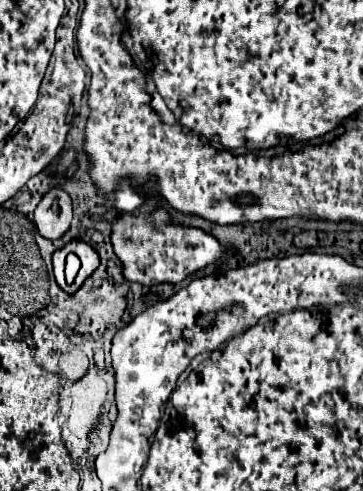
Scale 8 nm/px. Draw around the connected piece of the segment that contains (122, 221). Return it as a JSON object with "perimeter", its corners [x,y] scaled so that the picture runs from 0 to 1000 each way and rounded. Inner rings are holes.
{"perimeter":[[[452,426],[419,434],[413,446],[397,442],[331,442],[309,462],[309,499],[314,515],[336,536],[336,560],[358,576],[386,580],[435,580],[435,576],[490,576],[507,572],[534,552],[623,527],[623,499],[606,499],[584,479],[556,475],[556,466],[529,462],[479,462],[463,454],[468,442]]]}

